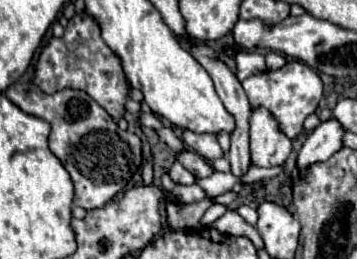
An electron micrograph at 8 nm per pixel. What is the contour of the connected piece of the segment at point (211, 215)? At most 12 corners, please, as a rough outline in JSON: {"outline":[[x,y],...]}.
{"outline":[[212,204],[202,216],[200,224],[208,228],[216,222],[226,206]]}

